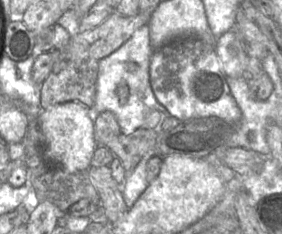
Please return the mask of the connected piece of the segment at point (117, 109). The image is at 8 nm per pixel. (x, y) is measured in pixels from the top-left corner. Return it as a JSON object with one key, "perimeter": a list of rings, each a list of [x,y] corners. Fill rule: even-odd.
{"perimeter":[[[149,24],[138,28],[129,40],[109,56],[101,59],[98,65],[98,79],[95,112],[112,112],[123,134],[129,135],[144,128],[148,112],[158,110],[171,115],[156,99],[150,84],[150,62],[154,49],[150,41]]]}

